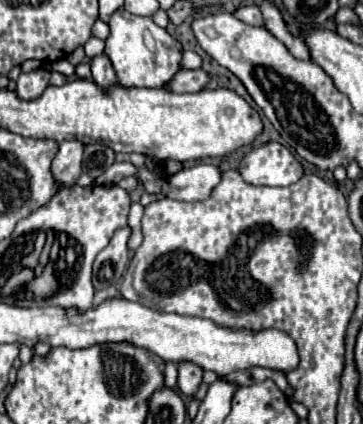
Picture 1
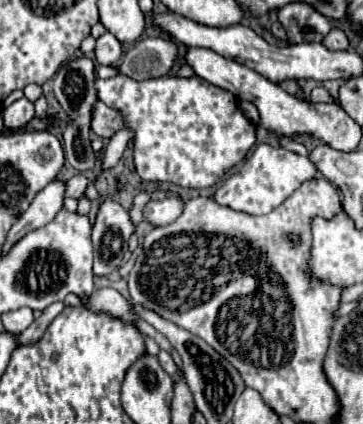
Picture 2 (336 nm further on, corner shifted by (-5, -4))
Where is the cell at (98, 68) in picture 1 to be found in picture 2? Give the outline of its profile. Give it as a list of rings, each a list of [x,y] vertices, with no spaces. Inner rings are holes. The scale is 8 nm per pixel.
[[[111,33],[101,35],[95,47],[95,61],[99,65],[115,65],[119,57],[121,57],[121,43]]]

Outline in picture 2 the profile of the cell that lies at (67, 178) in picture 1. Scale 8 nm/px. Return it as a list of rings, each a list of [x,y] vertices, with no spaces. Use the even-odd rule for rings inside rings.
[[[55,179],[35,197],[35,201],[29,205],[29,209],[11,227],[7,241],[5,241],[5,247],[3,247],[3,253],[7,253],[9,247],[15,241],[19,241],[25,233],[47,225],[59,213],[59,209],[63,207],[63,201],[65,201],[65,187],[67,187],[65,181]]]

